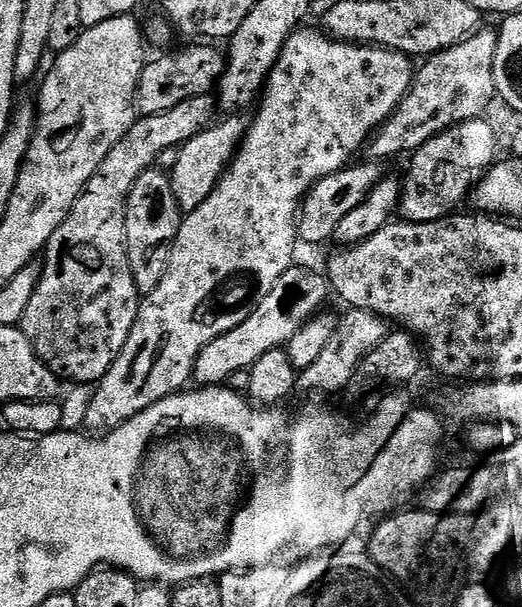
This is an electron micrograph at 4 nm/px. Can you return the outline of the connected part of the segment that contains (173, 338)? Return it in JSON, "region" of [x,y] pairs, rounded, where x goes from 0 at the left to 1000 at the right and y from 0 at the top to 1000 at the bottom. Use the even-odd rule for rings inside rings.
{"region":[[[586,44],[569,46],[540,76],[536,94],[515,120],[494,165],[498,186],[490,198],[487,191],[477,203],[467,236],[418,306],[402,326],[379,339],[379,346],[358,351],[347,361],[330,423],[310,465],[303,465],[303,478],[270,493],[257,544],[249,544],[249,557],[241,557],[234,583],[188,628],[186,646],[161,679],[159,703],[170,713],[215,712],[299,662],[310,662],[310,656],[362,638],[379,583],[387,583],[387,577],[412,557],[471,530],[481,514],[481,506],[473,502],[456,509],[429,507],[410,522],[383,521],[391,499],[450,455],[485,455],[494,465],[496,486],[523,476],[533,458],[561,440],[565,428],[559,427],[567,422],[571,404],[571,357],[582,325],[611,297],[669,275],[678,264],[674,255],[703,239],[715,219],[749,194],[759,176],[772,168],[774,157],[789,147],[793,105],[784,94],[745,79],[670,72],[665,66],[630,59],[611,44]]]}

